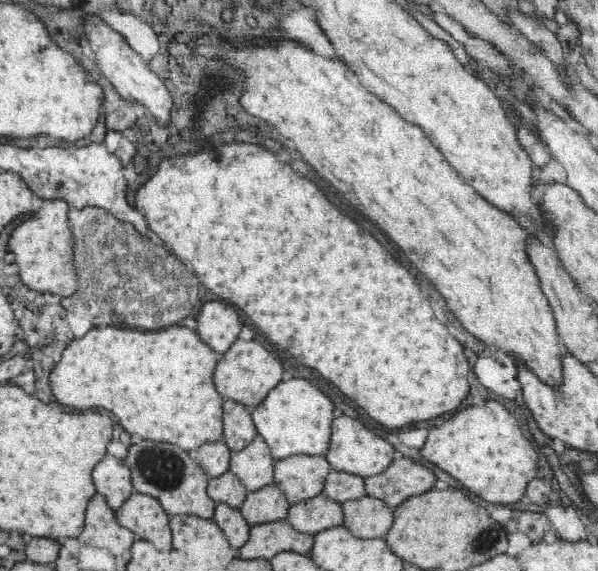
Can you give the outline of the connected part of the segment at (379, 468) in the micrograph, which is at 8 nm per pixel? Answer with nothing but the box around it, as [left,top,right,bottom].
[325,413,398,479]

